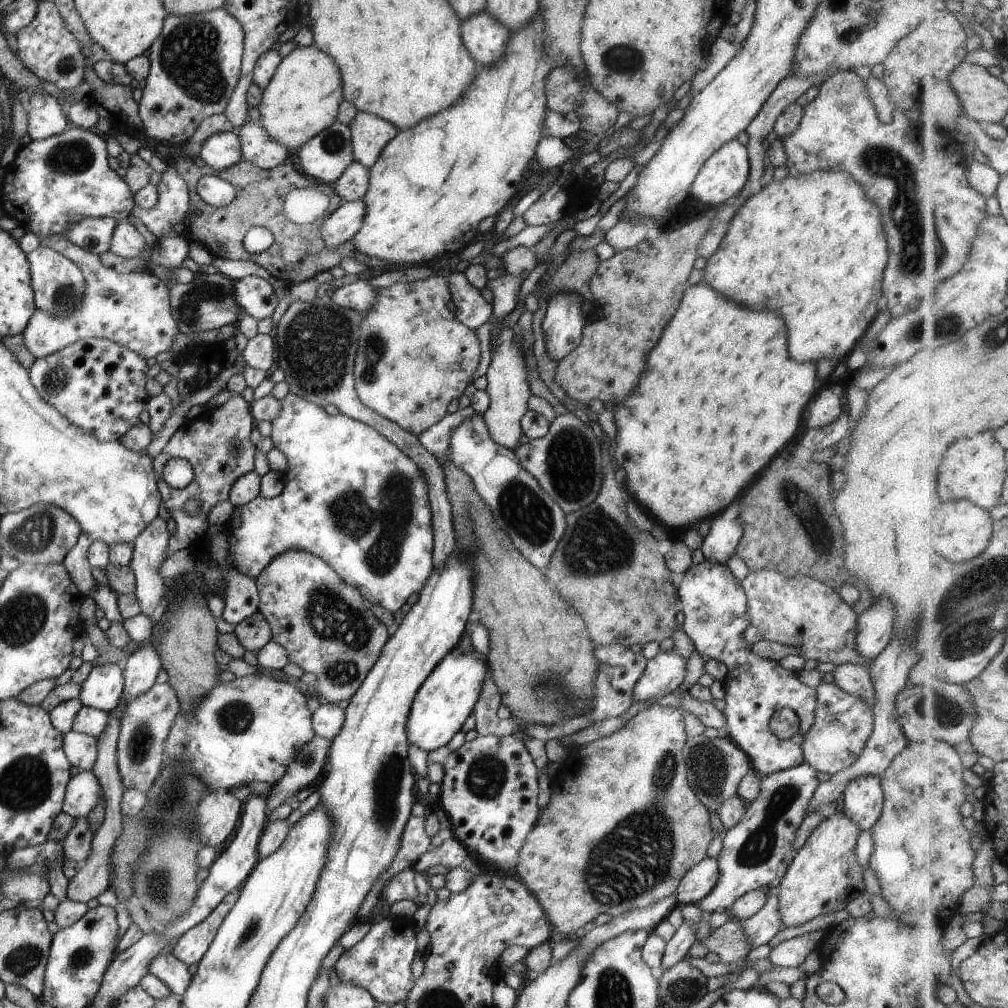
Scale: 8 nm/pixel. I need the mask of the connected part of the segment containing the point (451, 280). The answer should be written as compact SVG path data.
M453 272L447 277L450 300L454 305L454 315L457 320L475 330L487 322L492 313L492 306L481 297L481 292L467 282L464 274Z

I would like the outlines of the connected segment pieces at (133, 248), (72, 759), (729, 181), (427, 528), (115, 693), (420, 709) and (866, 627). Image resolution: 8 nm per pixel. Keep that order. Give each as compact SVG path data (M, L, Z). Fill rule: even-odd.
M126 219L117 221L109 240L109 251L121 258L139 258L145 250L143 236Z
M70 729L62 735L62 748L70 766L91 770L97 760L96 737Z
M736 138L731 139L729 142L725 142L721 148L712 152L711 156L707 157L707 160L703 162L701 168L699 168L699 172L695 175L693 182L689 185L687 193L710 206L715 207L722 203L725 204L732 197L739 194L747 180L748 172L749 161L747 149Z
M291 393L281 398L279 402L281 402L281 410L277 412L277 416L270 422L271 433L269 434L269 438L271 439L273 448L280 450L285 455L285 458L287 458L287 468L285 468L283 472L280 472L283 490L273 498L261 498L257 496L247 502L247 504L233 508L235 512L239 514L239 526L235 526L235 529L233 529L229 525L226 525L228 557L231 564L233 564L237 572L255 580L259 572L261 572L275 556L281 554L281 552L285 552L285 550L289 550L289 548L291 548L291 550L305 550L305 552L311 552L313 556L319 556L323 562L327 562L327 566L329 566L345 584L357 588L363 600L366 601L369 606L371 604L381 606L383 610L387 610L393 615L403 606L403 603L411 594L418 594L419 590L423 588L427 576L429 576L431 570L433 570L432 512L427 494L427 483L425 482L425 478L423 478L423 474L421 474L417 464L408 456L405 456L395 444L389 442L387 438L381 436L379 432L367 426L367 424L349 418L349 416L341 412L335 415L329 415L325 413L323 407L307 402L307 400L303 400L299 398L299 396L295 396Z
M105 662L91 667L87 678L80 684L79 702L83 706L109 713L121 700L123 683L122 664Z
M451 648L419 685L405 720L405 734L409 745L415 744L417 748L428 753L446 745L453 734L460 730L465 718L474 709L479 698L481 682L485 678L485 670L488 669L479 655L476 652L461 654L455 648Z
M885 600L869 604L856 620L853 645L863 660L873 660L885 648L893 634L893 610Z

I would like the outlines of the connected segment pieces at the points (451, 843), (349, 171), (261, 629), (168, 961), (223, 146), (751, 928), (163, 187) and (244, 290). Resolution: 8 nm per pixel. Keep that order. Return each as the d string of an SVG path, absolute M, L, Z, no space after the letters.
M451 837L447 838L445 842L441 842L437 848L429 849L411 868L418 873L421 868L427 866L442 865L445 868L452 869L461 866L467 854L467 848L455 837Z
M354 160L343 170L343 174L337 178L331 187L340 200L356 201L365 196L368 180L368 168Z
M259 611L240 620L233 632L245 651L257 652L272 639L269 624Z
M172 953L157 954L147 964L147 972L170 988L171 993L181 997L192 978L192 975L187 972L187 967L186 964L179 962Z
M234 131L209 136L199 149L201 160L213 170L225 170L241 161L240 144Z
M773 892L766 898L765 904L753 916L740 919L729 912L727 918L731 922L739 924L739 928L741 928L741 932L745 936L745 942L752 949L760 944L767 944L769 939L783 928L781 920L779 920L779 908L777 908L777 905L777 896Z
M168 166L167 170L161 173L156 190L155 206L142 209L133 205L129 214L141 220L147 230L157 238L175 236L172 227L185 221L185 214L189 208L188 186L175 168Z
M245 275L233 281L233 296L245 315L256 321L269 318L277 304L269 282L253 275Z

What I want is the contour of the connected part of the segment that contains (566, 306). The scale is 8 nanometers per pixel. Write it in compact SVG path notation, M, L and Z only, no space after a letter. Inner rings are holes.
M559 292L546 298L546 312L541 322L547 356L558 362L581 342L584 319L581 296Z

